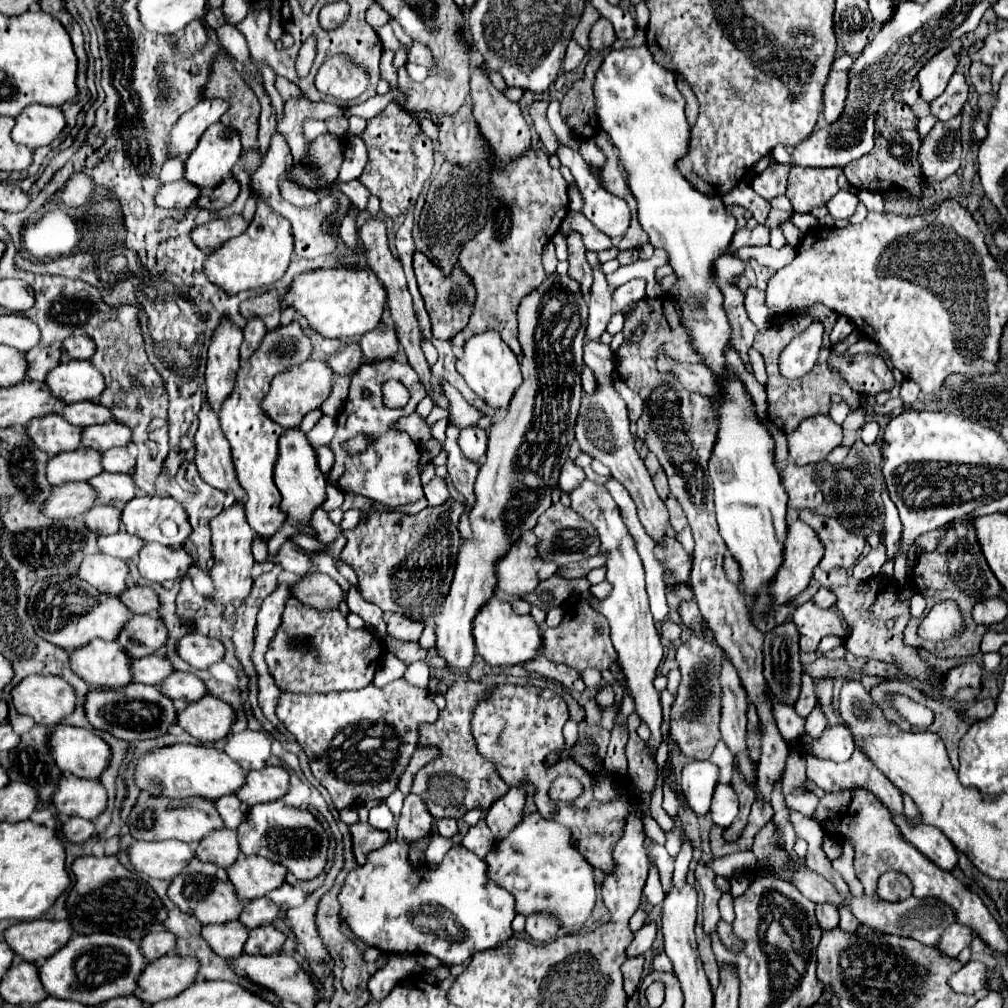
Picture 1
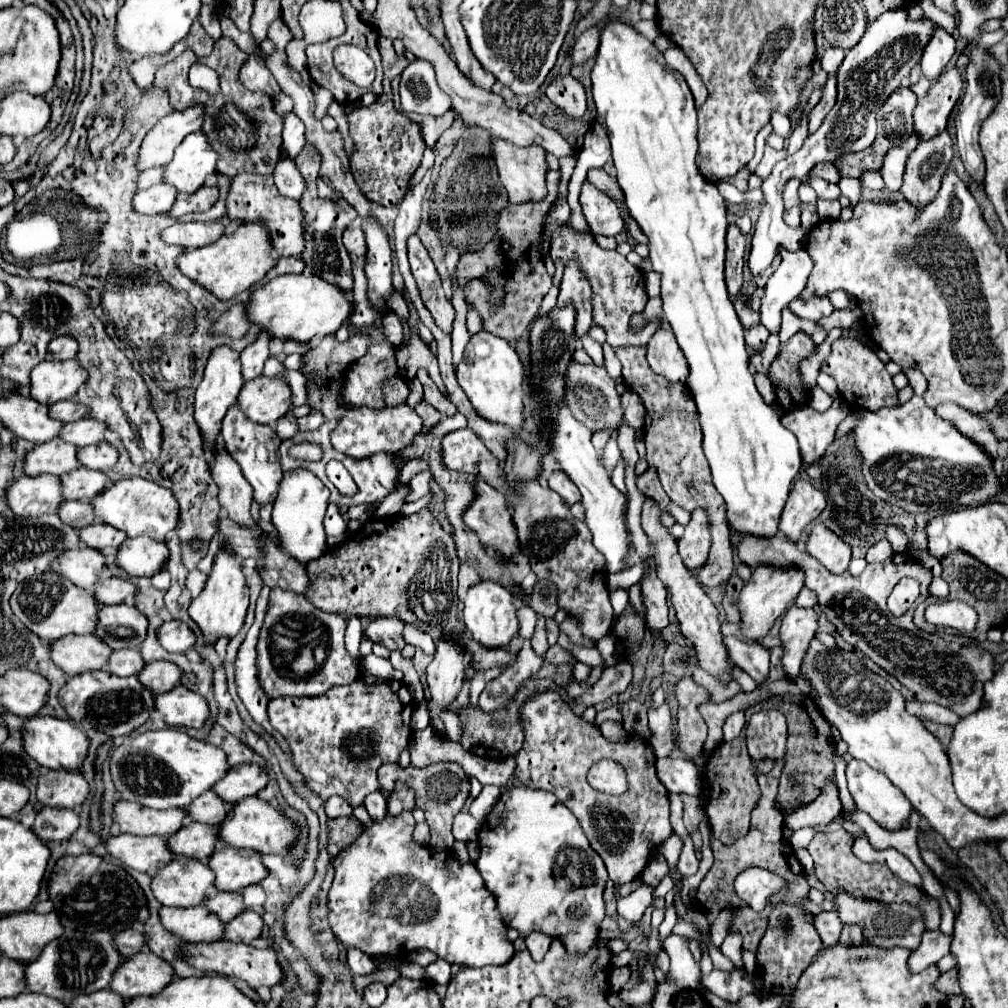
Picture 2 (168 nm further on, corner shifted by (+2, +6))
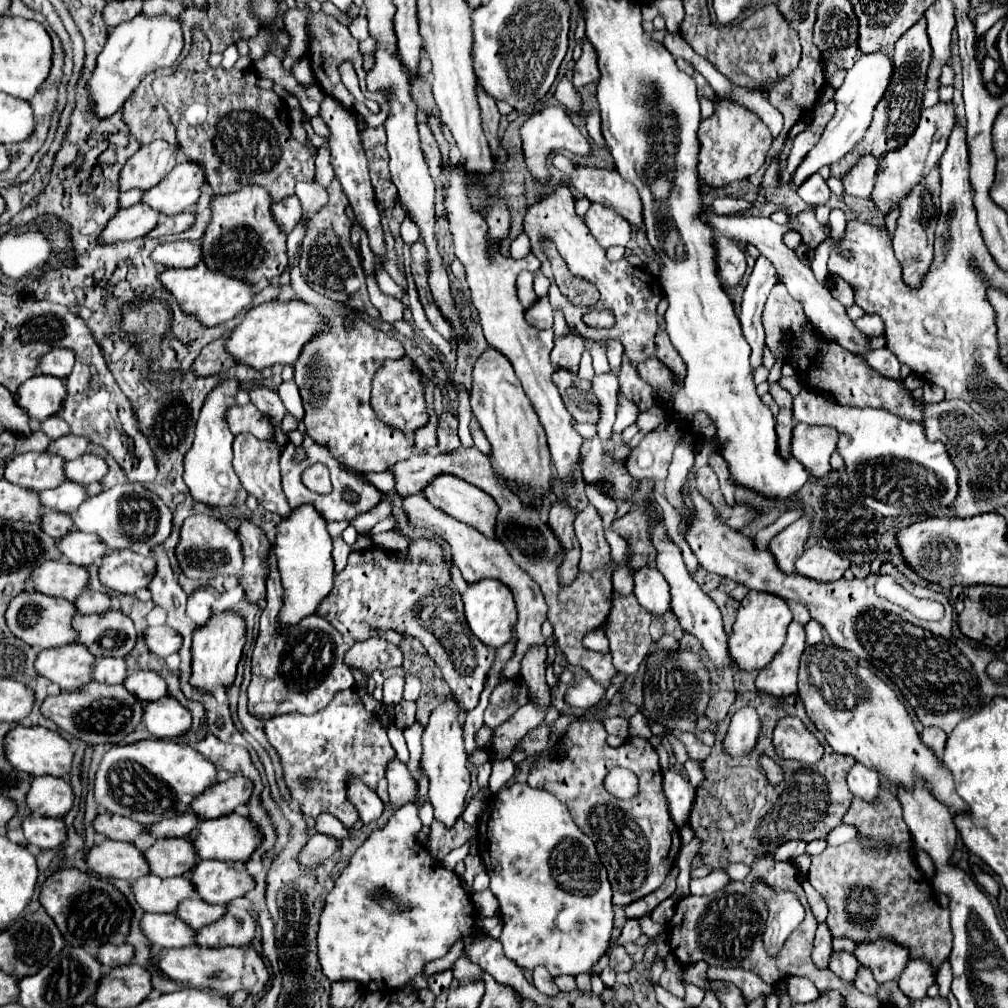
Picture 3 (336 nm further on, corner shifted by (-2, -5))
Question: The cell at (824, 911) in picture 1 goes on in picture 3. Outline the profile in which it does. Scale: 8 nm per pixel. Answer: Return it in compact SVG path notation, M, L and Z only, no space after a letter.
M834 952L832 960L830 960L830 970L846 984L854 984L856 974L858 974L860 962L848 954L848 952Z

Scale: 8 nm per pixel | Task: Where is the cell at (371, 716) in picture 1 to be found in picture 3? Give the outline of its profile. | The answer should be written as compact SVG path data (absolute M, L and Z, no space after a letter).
M354 688L338 692L324 710L320 710L312 716L306 716L306 714L274 716L266 722L264 730L266 730L268 742L274 746L274 750L280 756L280 762L284 768L284 782L290 790L290 798L294 798L298 802L300 812L310 818L318 818L320 814L328 812L328 814L336 816L346 828L352 828L354 822L358 820L356 808L346 798L348 776L354 774L366 786L376 788L378 780L384 778L384 774L386 774L386 764L394 758L394 750L390 746L386 730L380 726L378 718L364 708L364 704Z

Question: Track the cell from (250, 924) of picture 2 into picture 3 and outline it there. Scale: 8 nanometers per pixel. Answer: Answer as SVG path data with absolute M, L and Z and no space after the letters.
M226 906L226 914L210 924L202 926L194 934L196 946L242 946L248 944L256 934L256 920L244 908Z

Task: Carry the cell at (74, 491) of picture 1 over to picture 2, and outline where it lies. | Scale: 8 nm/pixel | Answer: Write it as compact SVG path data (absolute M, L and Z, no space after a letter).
M38 475L18 479L6 493L10 509L20 517L40 517L58 511L64 503L58 475Z

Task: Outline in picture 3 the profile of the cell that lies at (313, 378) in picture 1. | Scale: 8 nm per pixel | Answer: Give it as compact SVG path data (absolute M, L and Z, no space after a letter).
M252 402L246 406L232 406L226 412L226 422L234 436L252 434L258 440L270 440L272 436L272 424L266 416L260 414L260 410Z

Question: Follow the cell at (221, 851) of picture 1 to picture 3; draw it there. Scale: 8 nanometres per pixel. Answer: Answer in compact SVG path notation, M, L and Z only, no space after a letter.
M186 838L156 840L142 854L150 866L150 872L160 878L188 876L196 864L194 848Z

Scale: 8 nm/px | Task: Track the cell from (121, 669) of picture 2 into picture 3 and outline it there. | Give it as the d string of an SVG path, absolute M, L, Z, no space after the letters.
M98 658L94 664L94 680L106 684L122 684L126 678L126 664L120 658Z

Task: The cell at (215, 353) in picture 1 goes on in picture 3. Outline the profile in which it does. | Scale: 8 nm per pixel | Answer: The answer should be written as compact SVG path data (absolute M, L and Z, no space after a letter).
M226 380L220 386L216 386L216 390L206 398L206 404L200 412L198 424L196 424L196 438L192 448L186 452L184 458L184 482L190 490L190 496L198 502L204 502L208 506L214 506L222 512L224 520L246 520L250 518L250 510L246 506L246 498L248 492L242 488L238 482L238 476L234 474L232 468L232 442L234 436L230 434L230 428L224 422L224 414L230 406L245 405L250 402L250 396L244 388L240 388L240 384L236 380Z

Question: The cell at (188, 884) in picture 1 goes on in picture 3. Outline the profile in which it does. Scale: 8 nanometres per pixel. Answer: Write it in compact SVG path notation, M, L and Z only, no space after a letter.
M148 874L146 878L138 878L138 882L132 884L132 892L144 912L170 914L176 910L178 902L194 894L194 886L184 876L158 878L154 874Z

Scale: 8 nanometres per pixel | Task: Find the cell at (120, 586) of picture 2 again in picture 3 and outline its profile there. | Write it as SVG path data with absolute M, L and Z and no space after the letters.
M84 590L76 600L74 600L76 612L78 614L100 614L110 608L110 598L102 592L94 590Z

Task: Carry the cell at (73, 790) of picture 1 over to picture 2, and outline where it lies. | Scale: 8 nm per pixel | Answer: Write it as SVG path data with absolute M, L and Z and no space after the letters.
M46 771L38 779L38 801L48 807L78 809L88 799L88 793L90 785L80 771Z

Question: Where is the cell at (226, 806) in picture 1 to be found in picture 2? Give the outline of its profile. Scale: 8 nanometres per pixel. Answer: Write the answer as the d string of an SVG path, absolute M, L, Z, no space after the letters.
M206 791L198 799L194 799L194 803L190 803L188 817L192 821L212 825L212 823L222 823L222 817L226 817L226 811L228 811L228 805L214 791Z

